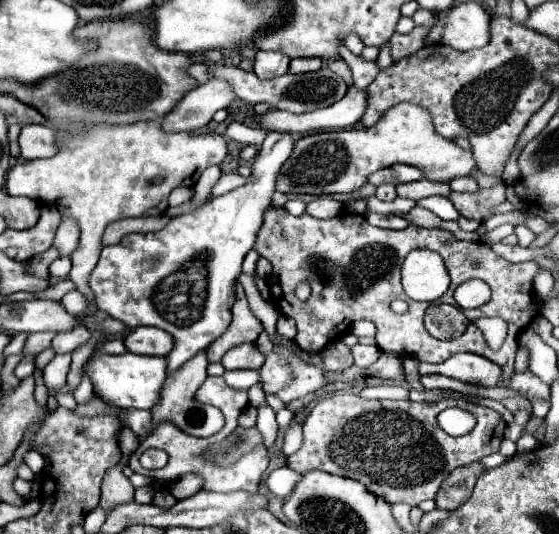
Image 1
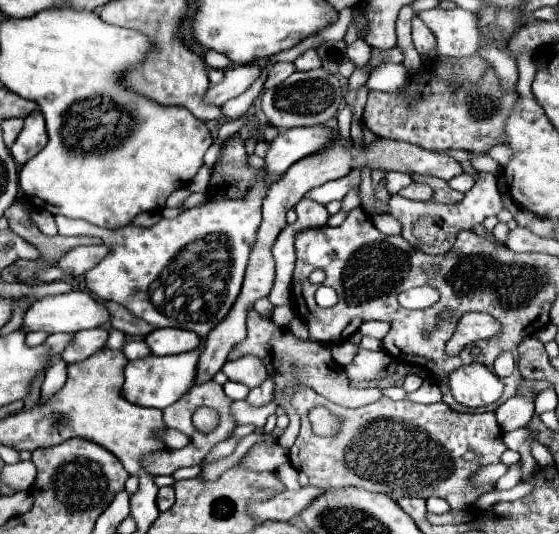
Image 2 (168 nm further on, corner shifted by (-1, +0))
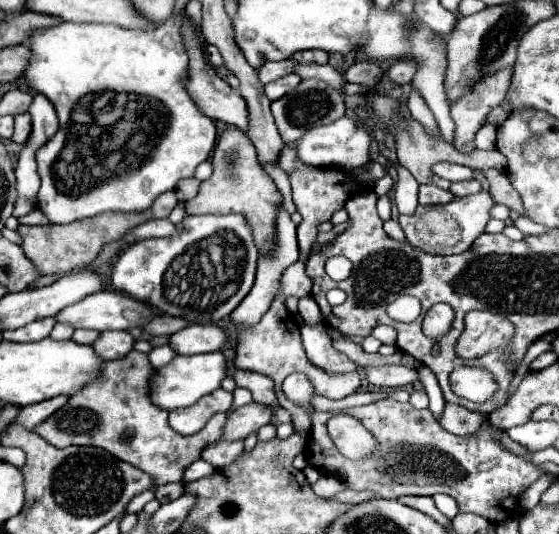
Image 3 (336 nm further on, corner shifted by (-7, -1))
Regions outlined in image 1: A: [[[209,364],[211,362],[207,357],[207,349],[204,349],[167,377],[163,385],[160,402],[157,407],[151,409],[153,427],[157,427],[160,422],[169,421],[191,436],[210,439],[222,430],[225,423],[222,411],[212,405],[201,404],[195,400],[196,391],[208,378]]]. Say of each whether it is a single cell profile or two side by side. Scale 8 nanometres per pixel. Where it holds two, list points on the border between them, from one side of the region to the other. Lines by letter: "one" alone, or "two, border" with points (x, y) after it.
A: one

